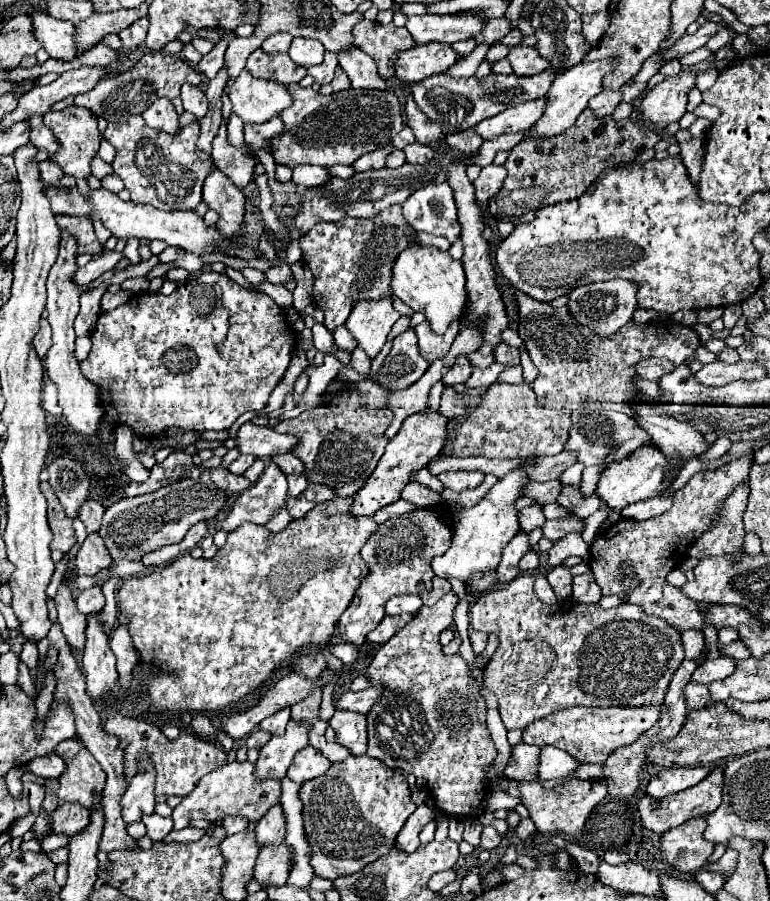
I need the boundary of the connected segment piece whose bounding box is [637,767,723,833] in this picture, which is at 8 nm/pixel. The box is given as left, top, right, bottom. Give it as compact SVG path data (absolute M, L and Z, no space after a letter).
M715 767L709 773L709 777L705 777L705 781L701 781L701 785L693 785L693 789L685 789L681 793L673 793L673 795L661 799L657 811L651 811L651 799L647 795L641 797L637 801L637 811L641 813L641 819L643 819L647 829L651 829L655 833L665 833L665 831L677 827L677 825L689 821L691 817L715 811L721 805L721 789L723 789L723 769Z

